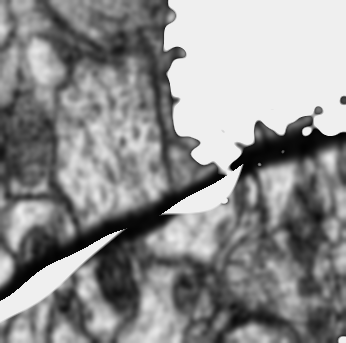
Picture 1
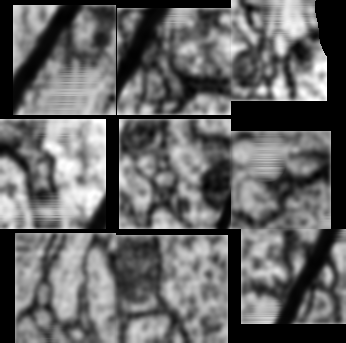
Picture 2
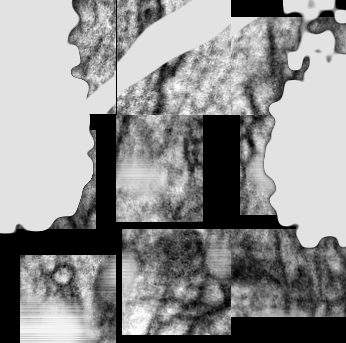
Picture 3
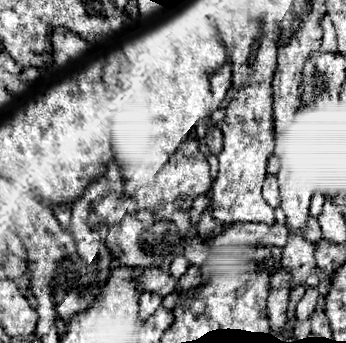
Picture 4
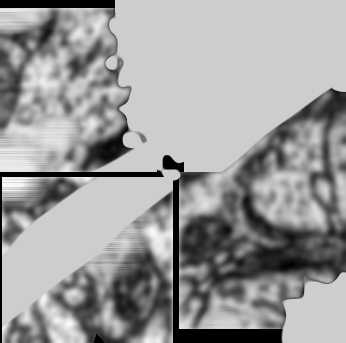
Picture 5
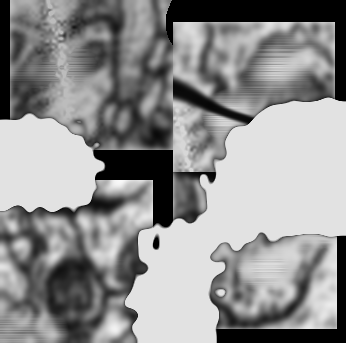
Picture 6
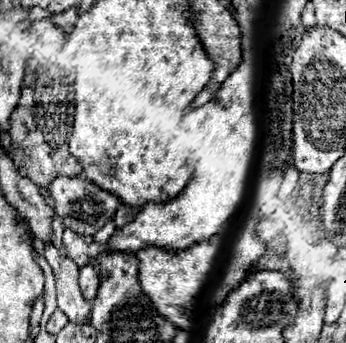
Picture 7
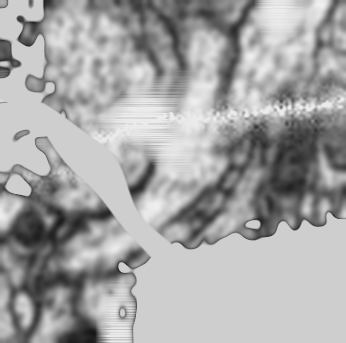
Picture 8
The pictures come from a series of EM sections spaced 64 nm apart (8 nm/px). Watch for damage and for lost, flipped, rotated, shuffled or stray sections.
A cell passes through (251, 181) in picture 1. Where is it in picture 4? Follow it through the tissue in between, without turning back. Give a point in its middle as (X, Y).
(215, 138)

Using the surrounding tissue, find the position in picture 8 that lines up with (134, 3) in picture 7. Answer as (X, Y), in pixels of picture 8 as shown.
(82, 18)

